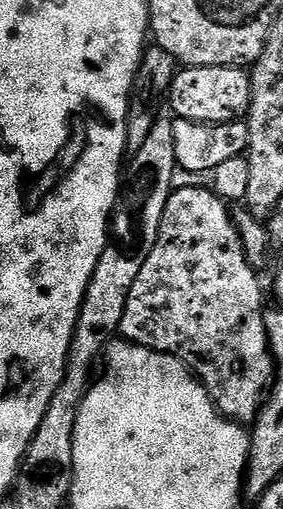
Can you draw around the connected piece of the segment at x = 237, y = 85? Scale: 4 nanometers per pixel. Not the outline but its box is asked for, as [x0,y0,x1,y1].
[167,65,251,125]

